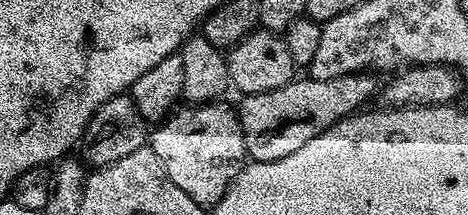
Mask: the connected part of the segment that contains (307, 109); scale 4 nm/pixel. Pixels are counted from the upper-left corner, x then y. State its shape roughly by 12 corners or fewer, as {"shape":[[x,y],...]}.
{"shape":[[363,71],[297,77],[236,112],[255,163],[303,149],[379,90]]}

